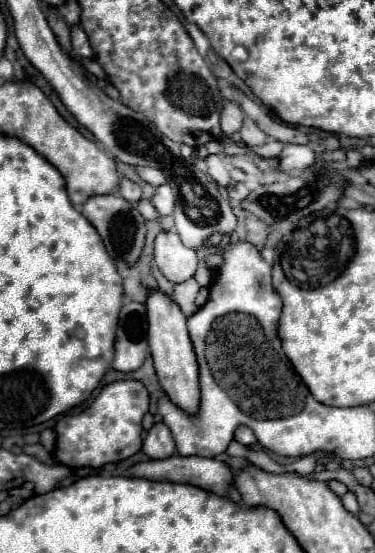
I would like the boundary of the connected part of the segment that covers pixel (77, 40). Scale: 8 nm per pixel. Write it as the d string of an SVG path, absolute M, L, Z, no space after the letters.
M76 24L72 26L72 56L80 58L92 58L92 48L86 38L86 32Z

